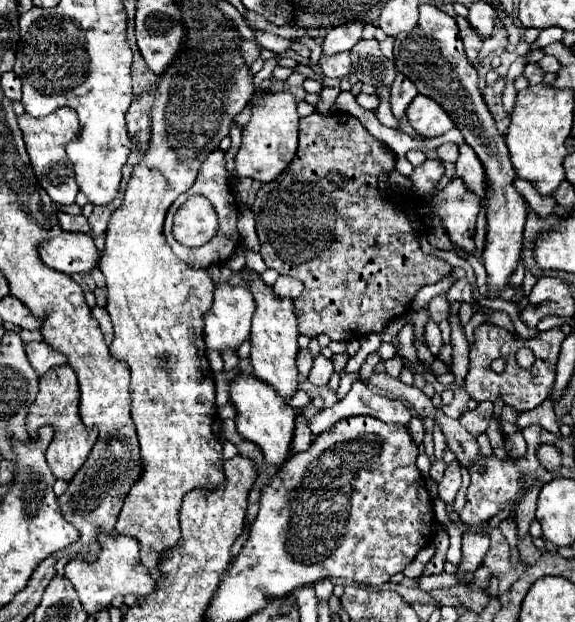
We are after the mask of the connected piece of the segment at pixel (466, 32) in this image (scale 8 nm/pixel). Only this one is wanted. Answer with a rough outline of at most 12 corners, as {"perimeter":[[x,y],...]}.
{"perimeter":[[457,16],[465,54],[473,64],[483,40],[475,34],[467,18]]}

